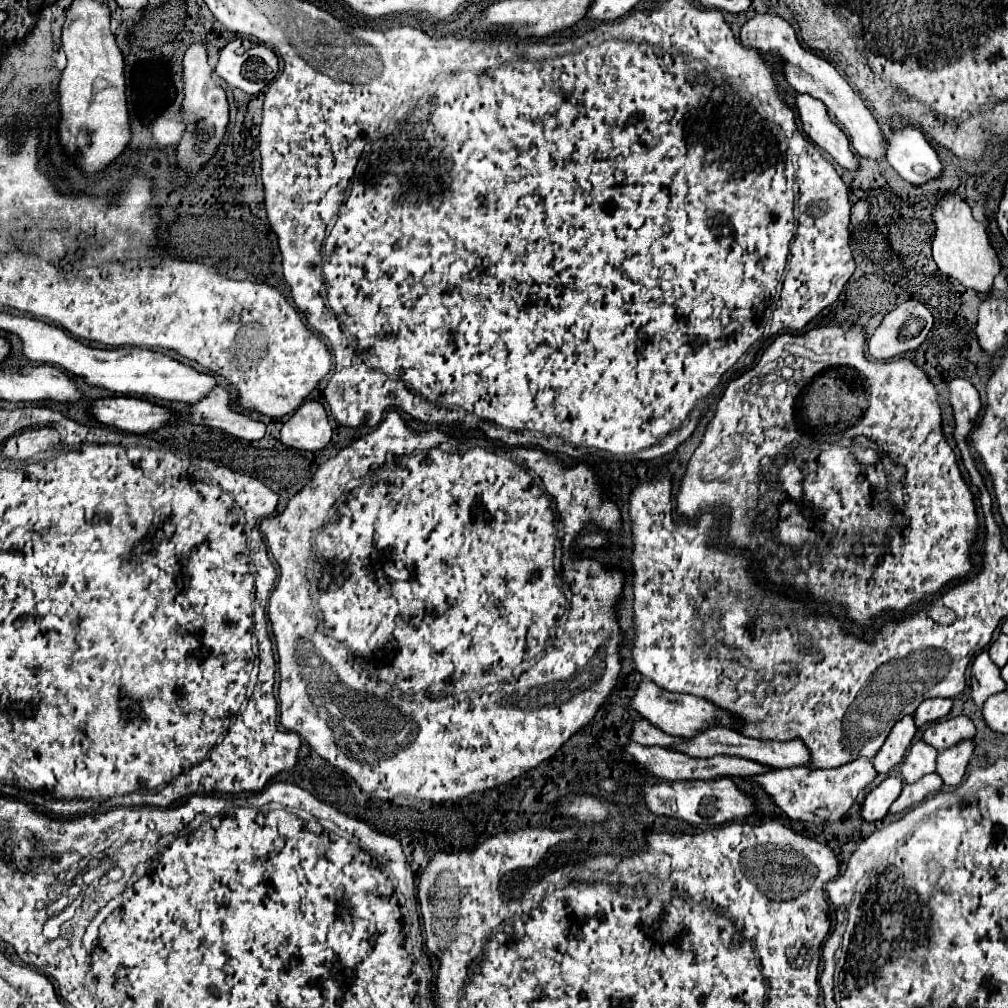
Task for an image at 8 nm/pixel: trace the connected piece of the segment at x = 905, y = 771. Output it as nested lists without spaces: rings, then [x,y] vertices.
[[[917,741],[909,749],[907,757],[903,759],[903,763],[899,767],[899,773],[901,773],[903,783],[915,783],[923,775],[935,773],[935,759],[937,759],[935,747],[927,745],[925,741]]]

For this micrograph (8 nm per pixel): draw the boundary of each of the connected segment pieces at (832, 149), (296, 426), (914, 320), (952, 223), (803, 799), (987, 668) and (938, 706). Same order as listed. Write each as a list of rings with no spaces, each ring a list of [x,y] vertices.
[[[797,95],[797,109],[801,113],[803,131],[815,145],[827,151],[843,169],[859,169],[859,163],[851,153],[847,135],[829,119],[827,109],[821,101],[813,99],[811,95]]]
[[[305,401],[283,425],[279,441],[299,451],[319,451],[331,441],[329,417],[319,401]]]
[[[915,299],[887,313],[871,335],[867,349],[875,361],[887,361],[917,349],[933,327],[933,315]]]
[[[947,193],[935,205],[933,223],[935,223],[935,237],[931,247],[939,271],[949,277],[955,277],[959,283],[971,287],[977,293],[989,293],[995,275],[999,275],[1001,271],[1001,263],[995,255],[995,249],[989,243],[985,227],[971,215],[971,207],[959,195]]]
[[[855,759],[853,763],[847,763],[837,769],[817,769],[817,771],[811,771],[809,767],[771,769],[767,773],[749,777],[749,781],[755,781],[789,819],[805,823],[827,823],[827,821],[831,823],[847,815],[857,795],[867,785],[873,783],[875,775],[877,773],[869,759]]]
[[[987,651],[977,655],[977,659],[971,667],[971,675],[973,675],[971,697],[977,707],[981,707],[991,695],[997,695],[1007,689],[1007,683],[1001,679],[1001,669],[995,667],[995,663],[989,659]]]
[[[927,699],[921,707],[917,707],[913,719],[917,727],[923,727],[927,723],[943,719],[949,711],[951,711],[951,699]]]

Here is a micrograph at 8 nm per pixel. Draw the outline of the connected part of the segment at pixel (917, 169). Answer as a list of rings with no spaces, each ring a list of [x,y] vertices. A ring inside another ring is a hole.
[[[901,125],[887,135],[887,161],[909,183],[923,185],[943,171],[943,163],[925,135],[913,125]]]

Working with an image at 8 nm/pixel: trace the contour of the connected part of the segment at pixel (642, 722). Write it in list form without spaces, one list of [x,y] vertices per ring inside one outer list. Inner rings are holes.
[[[635,719],[633,729],[631,729],[631,739],[641,745],[659,745],[659,747],[669,747],[677,741],[685,741],[683,737],[671,737],[663,731],[659,731],[655,725],[647,723],[647,719]]]

